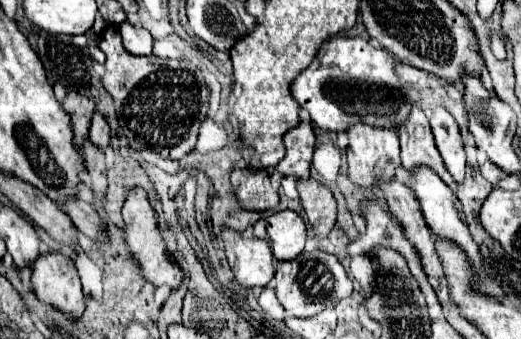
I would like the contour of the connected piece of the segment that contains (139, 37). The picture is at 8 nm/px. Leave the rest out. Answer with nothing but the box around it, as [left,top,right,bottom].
[120,22,152,56]

